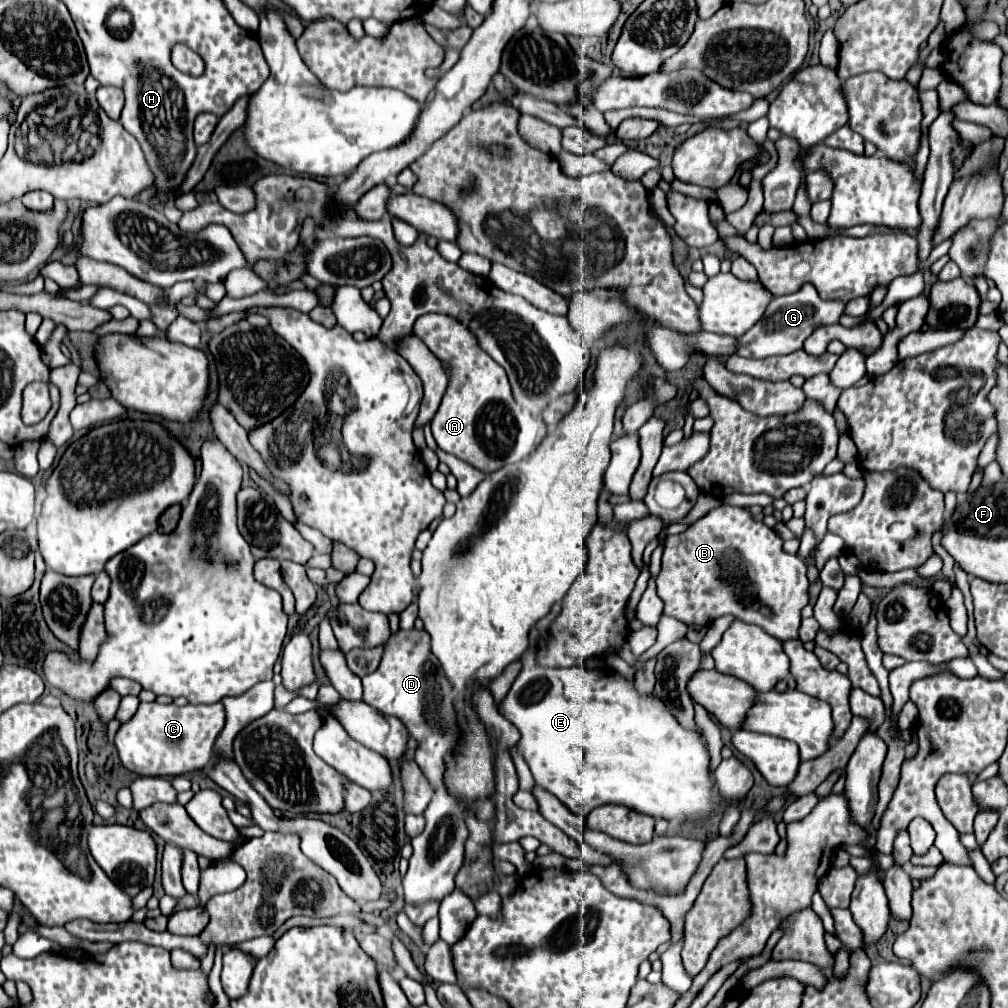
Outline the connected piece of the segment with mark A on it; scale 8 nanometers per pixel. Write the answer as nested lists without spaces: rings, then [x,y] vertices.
[[[442,313],[420,315],[414,323],[414,335],[428,345],[450,375],[448,389],[432,419],[438,447],[482,473],[494,473],[508,463],[528,459],[546,437],[546,425],[542,419],[522,413],[512,397],[506,371],[482,351],[476,335],[458,319]]]

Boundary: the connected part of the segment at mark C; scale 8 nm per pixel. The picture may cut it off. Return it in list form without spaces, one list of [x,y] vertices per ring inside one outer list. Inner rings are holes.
[[[140,703],[136,715],[116,733],[116,747],[126,769],[138,775],[174,777],[196,769],[204,769],[212,759],[212,747],[224,727],[224,707],[214,705],[184,705],[176,707],[160,703]]]

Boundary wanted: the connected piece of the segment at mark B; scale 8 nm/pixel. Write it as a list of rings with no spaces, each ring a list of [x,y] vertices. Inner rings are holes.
[[[732,505],[716,507],[706,517],[690,525],[684,533],[666,537],[662,567],[656,577],[656,585],[658,585],[658,595],[664,601],[664,613],[676,617],[686,625],[712,623],[714,619],[730,613],[736,619],[760,625],[766,633],[774,635],[780,641],[798,637],[798,627],[802,621],[800,611],[810,601],[808,595],[810,581],[806,577],[804,561],[794,555],[788,555],[782,549],[782,539],[776,535],[776,531],[768,529],[764,523],[756,523],[744,507],[732,507]],[[732,561],[740,563],[744,571],[744,575],[740,575],[742,581],[726,573],[726,565]]]

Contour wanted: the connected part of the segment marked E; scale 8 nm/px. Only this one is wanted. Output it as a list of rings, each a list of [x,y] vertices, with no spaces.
[[[528,649],[522,657],[522,671],[514,679],[504,701],[498,705],[498,713],[518,729],[520,741],[516,747],[528,763],[536,785],[546,789],[580,817],[586,817],[594,807],[620,803],[652,817],[700,821],[706,819],[722,801],[708,771],[710,757],[702,735],[680,729],[678,721],[674,721],[662,701],[652,695],[638,695],[634,683],[618,673],[604,673],[598,669],[588,671],[582,667],[540,667],[536,665],[534,651]]]

